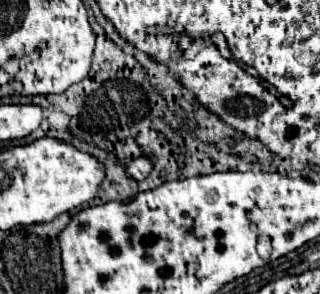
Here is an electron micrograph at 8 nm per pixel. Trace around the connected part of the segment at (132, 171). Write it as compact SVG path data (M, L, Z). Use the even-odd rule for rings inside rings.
M148 157L134 159L134 161L130 161L130 163L126 165L126 173L128 173L128 177L134 179L134 181L144 181L144 179L148 177L150 169L152 169L152 163L150 163Z

